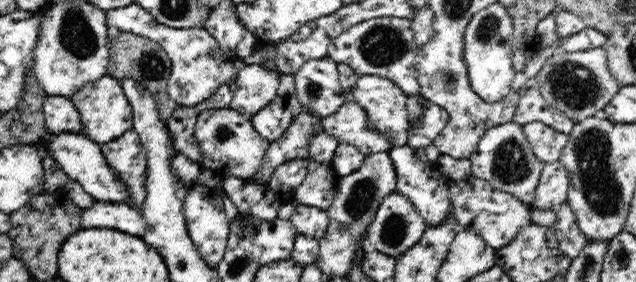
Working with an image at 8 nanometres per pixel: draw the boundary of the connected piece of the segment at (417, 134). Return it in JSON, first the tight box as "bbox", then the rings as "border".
{"bbox":[406,95,447,148],"border":[[[422,95],[407,99],[407,113],[410,128],[406,139],[407,144],[413,148],[428,147],[447,125],[446,110]]]}

